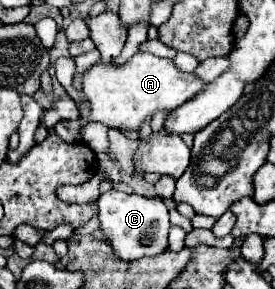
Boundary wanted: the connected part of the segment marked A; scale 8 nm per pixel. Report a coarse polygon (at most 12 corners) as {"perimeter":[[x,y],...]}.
{"perimeter":[[138,51],[84,75],[90,119],[58,123],[66,143],[88,121],[138,131],[208,83]]}

